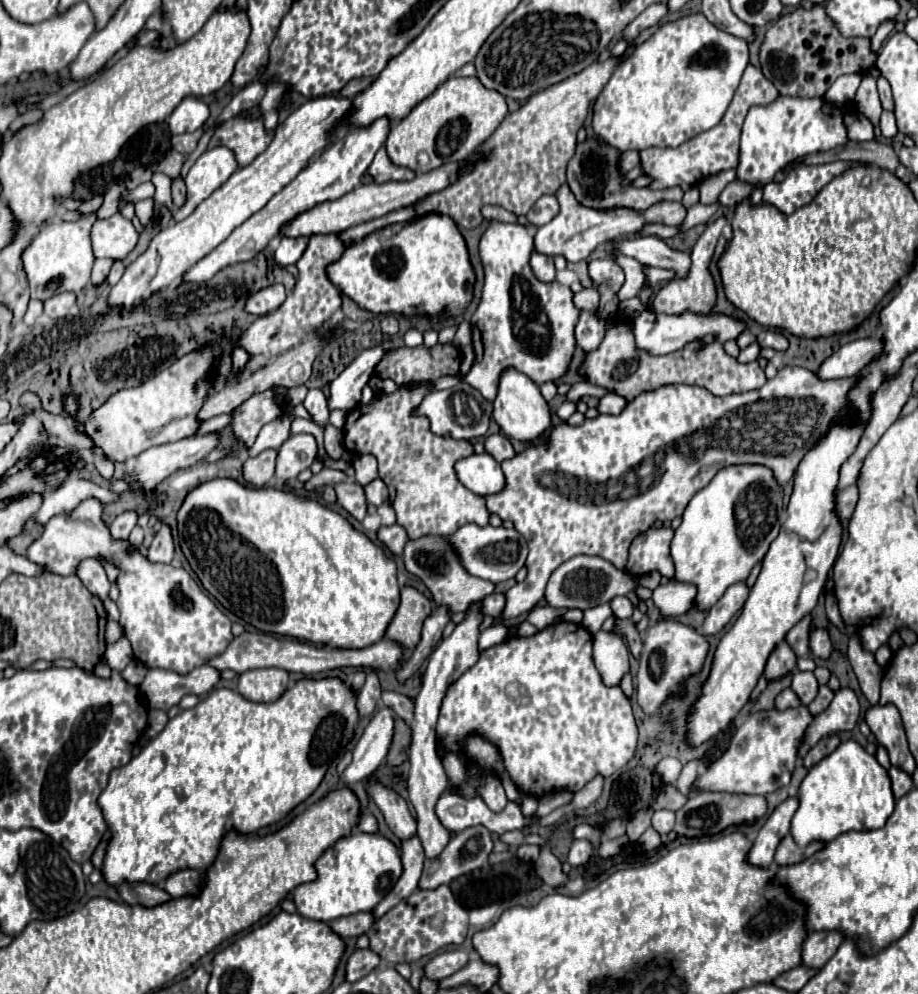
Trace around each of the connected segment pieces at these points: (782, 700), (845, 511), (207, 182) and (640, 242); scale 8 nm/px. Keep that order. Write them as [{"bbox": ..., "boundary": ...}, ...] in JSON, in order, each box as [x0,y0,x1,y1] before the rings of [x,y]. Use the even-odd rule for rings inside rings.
[{"bbox":[775,688,801,710],"boundary":[[[785,688],[783,692],[779,692],[777,694],[777,698],[775,698],[775,708],[777,710],[785,710],[785,708],[795,708],[795,706],[799,706],[801,702],[799,702],[799,698],[797,698],[797,694],[791,690],[791,688]]]},{"bbox":[835,486,859,524],"boundary":[[[849,486],[847,490],[841,490],[835,498],[835,508],[837,508],[837,514],[841,518],[843,524],[849,522],[851,514],[855,512],[855,506],[857,506],[857,500],[859,500],[859,490],[857,486]]]},{"bbox":[175,146,237,222],"boundary":[[[219,146],[219,148],[211,148],[205,150],[203,156],[193,164],[193,168],[189,170],[185,184],[187,184],[187,204],[175,212],[175,220],[181,222],[183,218],[187,218],[195,206],[199,206],[199,202],[203,202],[203,198],[209,198],[219,186],[223,186],[223,182],[227,182],[227,178],[237,170],[237,162],[235,162],[235,154],[231,154],[231,150]]]},{"bbox":[617,236,691,278],"boundary":[[[637,236],[637,238],[623,240],[623,242],[619,242],[617,250],[623,252],[625,256],[639,260],[641,264],[671,270],[671,272],[675,272],[677,278],[687,278],[689,268],[691,268],[689,254],[669,248],[657,236]]]}]

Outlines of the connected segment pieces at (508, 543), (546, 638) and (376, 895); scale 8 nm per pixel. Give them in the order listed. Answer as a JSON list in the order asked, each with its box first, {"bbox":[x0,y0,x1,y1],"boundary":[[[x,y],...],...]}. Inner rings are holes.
[{"bbox":[449,524,527,584],"boundary":[[[465,524],[453,536],[449,536],[449,540],[457,548],[467,572],[483,580],[491,580],[493,584],[513,578],[525,566],[527,542],[517,530],[507,530],[503,526],[501,528],[493,528],[493,526],[479,528],[475,524]]]},{"bbox":[437,622,637,798],"boundary":[[[559,622],[559,624],[547,626],[545,630],[539,630],[531,638],[509,638],[507,642],[503,642],[503,646],[493,646],[491,650],[485,650],[479,656],[479,662],[473,668],[469,668],[455,684],[449,686],[447,696],[443,700],[443,706],[441,706],[441,714],[439,714],[439,722],[437,722],[437,734],[443,738],[445,748],[455,750],[455,752],[461,750],[459,746],[469,734],[479,734],[479,736],[487,738],[489,742],[493,742],[499,748],[503,764],[505,764],[511,780],[515,782],[515,786],[521,788],[523,792],[535,796],[535,798],[541,798],[543,794],[549,794],[549,792],[557,792],[561,788],[569,788],[569,790],[577,792],[595,774],[603,774],[605,778],[611,776],[615,770],[623,768],[633,758],[635,746],[637,746],[637,726],[635,726],[635,720],[631,714],[631,702],[625,698],[621,688],[607,688],[601,682],[601,676],[593,664],[593,636],[581,624],[573,624],[573,622]]]},{"bbox":[293,830,403,922],"boundary":[[[355,830],[351,836],[341,838],[335,848],[327,850],[315,864],[317,880],[301,884],[293,890],[297,912],[309,920],[331,922],[341,916],[373,910],[395,886],[403,868],[393,842],[381,834],[365,834]]]}]

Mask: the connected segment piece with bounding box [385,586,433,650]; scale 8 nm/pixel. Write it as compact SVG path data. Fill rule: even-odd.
M411 586L401 588L401 604L385 630L385 638L399 642L403 648L413 650L419 644L419 634L427 614L431 614L433 604L421 592Z

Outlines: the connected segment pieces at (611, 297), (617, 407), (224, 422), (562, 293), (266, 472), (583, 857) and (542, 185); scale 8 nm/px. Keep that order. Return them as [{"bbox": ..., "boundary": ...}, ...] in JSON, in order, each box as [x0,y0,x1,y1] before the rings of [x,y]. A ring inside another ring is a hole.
[{"bbox":[589,256,623,320],"boundary":[[[611,256],[603,258],[603,260],[593,260],[589,262],[589,276],[593,280],[595,286],[599,286],[601,290],[601,302],[599,302],[599,314],[601,318],[609,320],[613,316],[617,316],[617,290],[623,284],[623,268],[619,264],[615,264],[615,260]]]},{"bbox":[599,394,625,414],"boundary":[[[607,394],[599,400],[599,414],[619,414],[625,408],[625,400],[617,394]]]},{"bbox":[199,412,233,434],"boundary":[[[229,412],[229,414],[219,414],[219,416],[211,418],[211,420],[207,420],[207,422],[199,428],[199,434],[205,434],[205,432],[219,432],[219,430],[223,430],[223,428],[227,428],[227,426],[231,424],[231,418],[233,418],[231,412]]]},{"bbox":[463,220,579,402],"boundary":[[[491,220],[481,236],[479,254],[485,270],[481,302],[471,318],[475,364],[463,378],[481,392],[487,402],[495,400],[499,374],[513,366],[527,374],[535,384],[557,380],[565,374],[573,350],[573,330],[579,310],[573,304],[573,290],[559,282],[539,282],[529,266],[533,236],[519,222]]]},{"bbox":[243,450,277,486],"boundary":[[[265,450],[255,458],[247,458],[243,464],[243,476],[253,486],[265,486],[275,476],[277,450]]]},{"bbox":[567,840,595,866],"boundary":[[[573,840],[571,848],[569,848],[569,860],[567,862],[571,866],[581,866],[581,864],[591,860],[593,852],[595,852],[593,842],[589,842],[589,840]]]},{"bbox":[417,56,621,228],"boundary":[[[617,56],[605,62],[593,62],[579,74],[533,94],[517,112],[503,120],[487,142],[481,144],[481,152],[491,152],[489,160],[477,160],[475,168],[463,174],[455,184],[417,202],[417,216],[429,212],[447,214],[463,228],[477,228],[483,220],[481,206],[487,202],[521,216],[527,214],[541,196],[555,196],[565,184],[565,168],[575,152],[577,130],[585,124],[589,108],[603,92],[603,86],[609,82],[619,62],[621,58]]]}]

